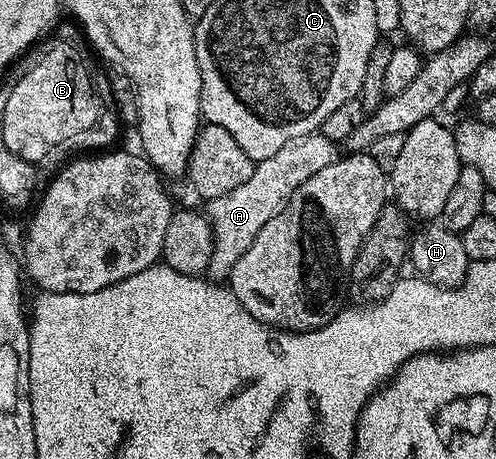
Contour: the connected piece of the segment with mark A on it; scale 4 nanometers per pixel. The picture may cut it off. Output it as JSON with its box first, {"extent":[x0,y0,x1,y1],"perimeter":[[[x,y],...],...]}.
{"extent":[204,131,336,282],"perimeter":[[[321,131],[309,132],[300,138],[292,138],[281,150],[276,150],[272,158],[257,161],[249,178],[236,190],[228,194],[220,194],[220,198],[205,201],[204,211],[210,220],[214,231],[214,245],[212,246],[212,262],[208,269],[211,281],[222,282],[229,277],[232,266],[240,262],[240,257],[248,251],[248,246],[256,242],[256,234],[288,206],[292,194],[317,174],[324,170],[336,158],[335,141],[322,136]]]}

